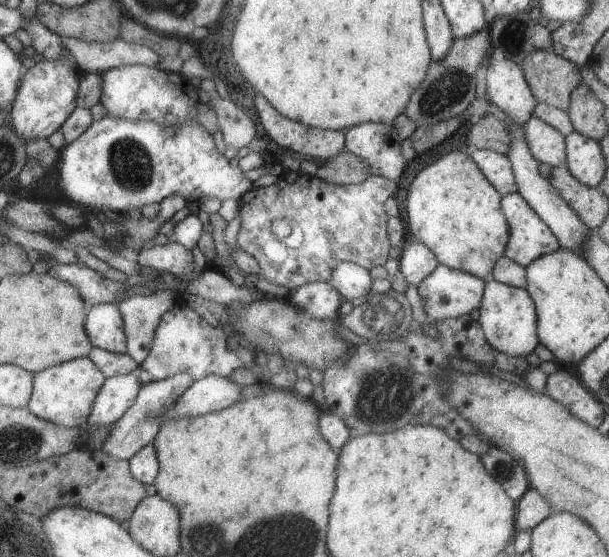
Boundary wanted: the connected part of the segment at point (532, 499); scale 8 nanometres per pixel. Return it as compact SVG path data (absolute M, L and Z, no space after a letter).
M529 487L516 504L518 531L530 531L552 514L552 509L542 495Z

